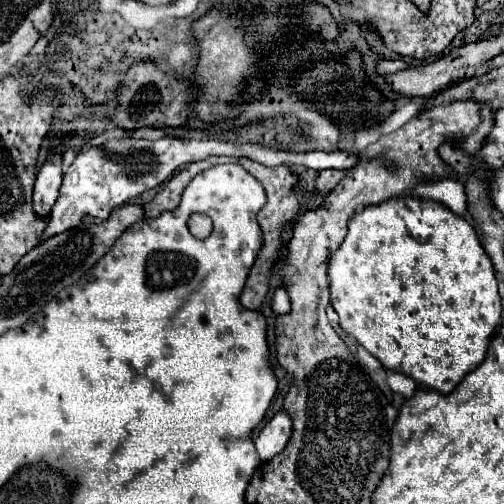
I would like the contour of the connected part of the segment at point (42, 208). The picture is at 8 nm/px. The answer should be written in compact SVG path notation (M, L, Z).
M56 151L48 153L46 163L40 167L34 185L34 213L38 217L48 217L62 183L62 155Z

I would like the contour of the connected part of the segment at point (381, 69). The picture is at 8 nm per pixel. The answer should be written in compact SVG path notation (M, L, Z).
M382 60L377 66L377 72L382 75L392 74L396 71L406 69L409 65L407 65L402 60Z

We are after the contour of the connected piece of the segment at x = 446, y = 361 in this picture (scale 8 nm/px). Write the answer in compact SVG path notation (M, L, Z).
M392 197L380 205L368 205L360 213L356 213L348 223L348 235L344 243L328 257L328 281L330 281L330 301L340 317L340 327L348 335L352 335L360 345L364 345L364 349L370 351L386 369L406 373L418 385L426 385L430 389L436 389L438 393L450 393L470 371L474 371L484 361L488 345L502 319L502 301L498 293L494 265L486 255L486 251L482 249L474 227L464 217L452 213L446 205L430 199Z

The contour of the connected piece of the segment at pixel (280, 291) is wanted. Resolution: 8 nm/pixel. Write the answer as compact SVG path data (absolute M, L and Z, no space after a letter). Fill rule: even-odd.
M278 287L272 295L272 311L276 315L284 315L290 311L290 299L288 299L288 293L284 287Z

